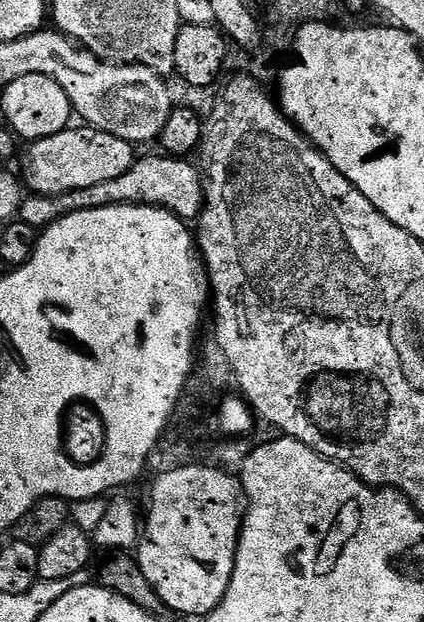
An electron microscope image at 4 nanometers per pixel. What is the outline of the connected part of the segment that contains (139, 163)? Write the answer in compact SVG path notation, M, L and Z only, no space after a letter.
M158 153L136 158L127 173L111 181L98 182L80 191L61 193L60 195L28 194L19 206L18 218L25 225L42 229L55 223L61 217L78 211L101 209L102 207L120 207L132 203L134 207L160 207L173 213L184 221L198 220L203 211L203 176L194 162L171 154Z

